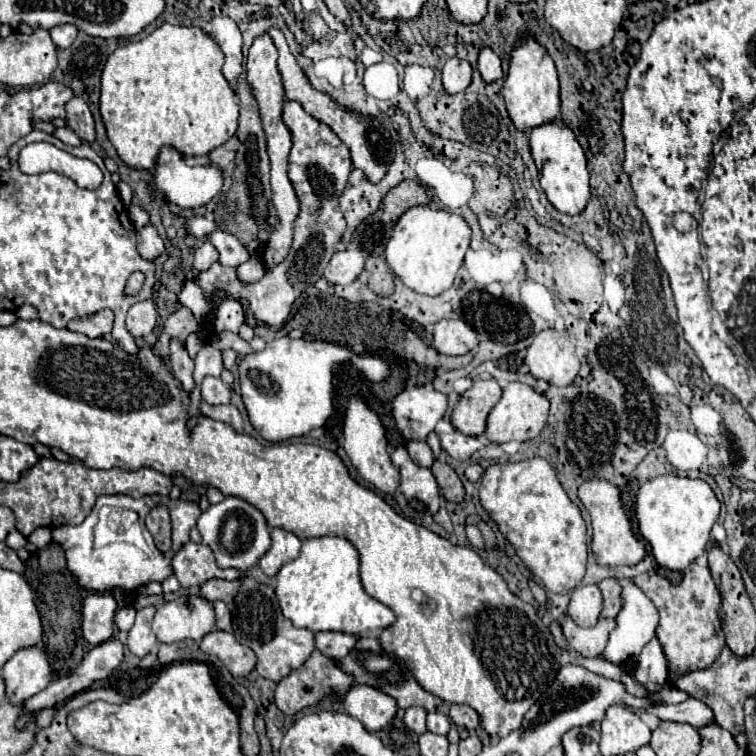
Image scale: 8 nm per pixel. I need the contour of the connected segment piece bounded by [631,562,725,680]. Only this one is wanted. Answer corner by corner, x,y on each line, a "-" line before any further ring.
693,562
683,572
683,580
679,584
671,584
655,570
635,576
631,578
631,582
639,586
659,610
659,626
655,632
657,640
663,644
669,668
669,680
675,680
675,676
683,676
693,670
709,668
717,660
719,652
725,648
725,636
719,620
721,598
709,568

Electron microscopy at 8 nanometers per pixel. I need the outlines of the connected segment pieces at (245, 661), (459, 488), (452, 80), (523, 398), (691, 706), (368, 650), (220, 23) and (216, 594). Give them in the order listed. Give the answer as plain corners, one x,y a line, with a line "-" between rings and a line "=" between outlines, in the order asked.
213,630
201,640
199,648
205,654
217,656
235,678
243,678
255,668
255,652
239,644
231,632
=
435,462
431,466
431,472
439,484
439,492
445,500
449,502
463,502
463,496
465,496
465,490
463,490
463,484
459,480
459,476
455,474
455,470
445,464
445,462
=
449,58
441,74
443,74
443,88
447,94
465,92
465,88
471,84
471,66
467,60
461,58
=
509,382
503,388
503,396
501,400
493,406
493,410
487,416
487,430
485,436
489,438
489,442
493,444
503,444
509,440
529,440
535,438
545,422
547,422
547,414
549,414
549,400
543,394
537,394
531,386
521,384
521,382
=
689,698
681,704
657,704
657,706
649,706
649,712
655,714
659,720
671,720
671,722
685,722
691,724
695,728
701,728
709,722
713,722
713,712
711,708
707,708
701,700
697,698
=
363,636
361,640
357,640
355,648
343,660
339,660
337,666
343,672
347,672
347,674
353,676
353,684
369,684
369,686
385,692
387,696
395,698
397,700
397,706
403,708
403,710
405,708
411,708
411,706
421,706
425,710
435,710
441,704
441,700
437,696
433,696
431,692
423,690
417,684
415,676
409,672
409,668
405,666
403,660
399,660
399,658
387,654
387,652
381,652
381,644
379,644
377,638
=
213,16
211,18
211,36
219,44
219,48
225,54
223,64
223,76
233,82
241,74
241,32
237,24
227,16
=
207,580
205,584
199,586
199,596
203,596
207,602
215,602
215,600
221,600
225,604
231,604
231,600
235,598
239,590
239,584
233,580
233,582
227,582
227,580

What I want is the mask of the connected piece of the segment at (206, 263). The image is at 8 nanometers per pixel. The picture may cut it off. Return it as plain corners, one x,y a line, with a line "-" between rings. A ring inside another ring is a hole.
207,240
203,246
199,246
195,250
195,260
193,260
193,268
197,272
205,272
211,264
215,264
219,260
219,252
215,250
215,246

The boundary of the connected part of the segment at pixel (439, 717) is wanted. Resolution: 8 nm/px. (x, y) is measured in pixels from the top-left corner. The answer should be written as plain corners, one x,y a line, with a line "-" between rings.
429,712
427,714
427,730
445,736
449,732
449,718
439,712

